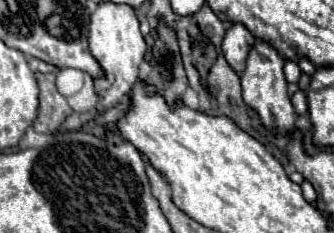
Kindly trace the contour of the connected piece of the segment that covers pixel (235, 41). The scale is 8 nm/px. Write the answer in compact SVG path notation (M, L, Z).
M232 24L230 30L226 32L224 42L222 42L222 50L224 50L224 56L226 56L228 64L230 64L238 74L244 72L248 52L252 50L254 44L256 44L256 38L254 38L254 36L248 32L248 28L242 26L242 24Z

